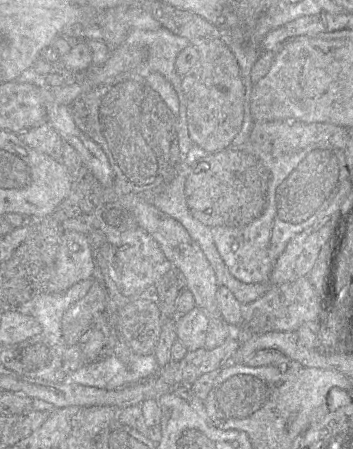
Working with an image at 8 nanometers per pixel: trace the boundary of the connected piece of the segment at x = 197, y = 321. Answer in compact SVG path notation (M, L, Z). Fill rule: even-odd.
M196 306L188 313L177 316L177 339L183 343L188 352L203 348L209 325L210 318Z

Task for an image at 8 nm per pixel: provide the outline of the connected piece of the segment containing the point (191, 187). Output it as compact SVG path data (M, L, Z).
M234 147L208 154L188 169L185 197L194 218L210 228L241 228L257 219L267 204L270 175L253 154Z

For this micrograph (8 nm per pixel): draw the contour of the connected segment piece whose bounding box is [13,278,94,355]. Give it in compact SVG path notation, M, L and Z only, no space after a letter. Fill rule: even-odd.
M93 278L82 280L63 292L44 292L31 301L13 308L32 315L41 325L41 335L63 355L67 347L62 336L61 321L64 312L83 298L92 286Z

